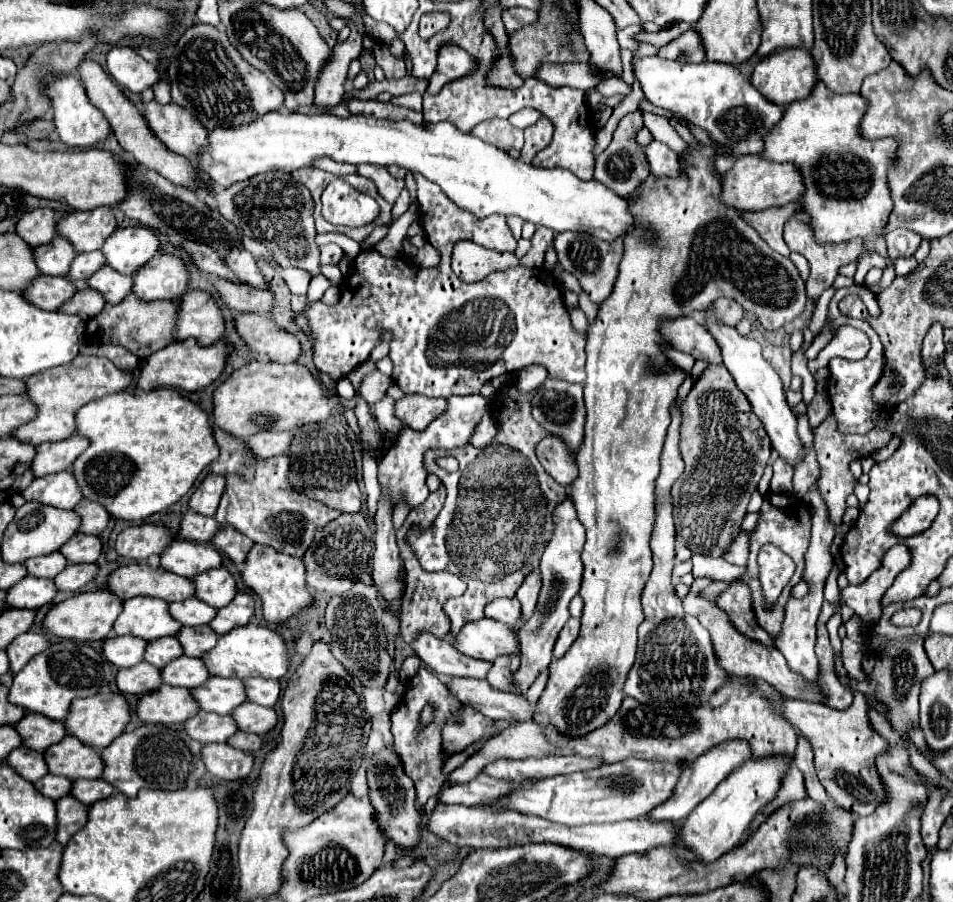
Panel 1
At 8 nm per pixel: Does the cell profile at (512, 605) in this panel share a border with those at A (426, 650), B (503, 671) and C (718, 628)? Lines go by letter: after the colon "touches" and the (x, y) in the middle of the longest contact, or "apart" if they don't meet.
A: apart
B: apart
C: apart

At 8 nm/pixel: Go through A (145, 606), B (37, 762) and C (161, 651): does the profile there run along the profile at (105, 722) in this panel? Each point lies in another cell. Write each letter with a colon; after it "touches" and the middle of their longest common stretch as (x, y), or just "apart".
A: apart
B: apart
C: apart

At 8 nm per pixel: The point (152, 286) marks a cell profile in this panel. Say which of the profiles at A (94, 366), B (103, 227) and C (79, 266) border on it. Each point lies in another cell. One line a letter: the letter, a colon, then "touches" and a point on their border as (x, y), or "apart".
A: apart
B: apart
C: apart

